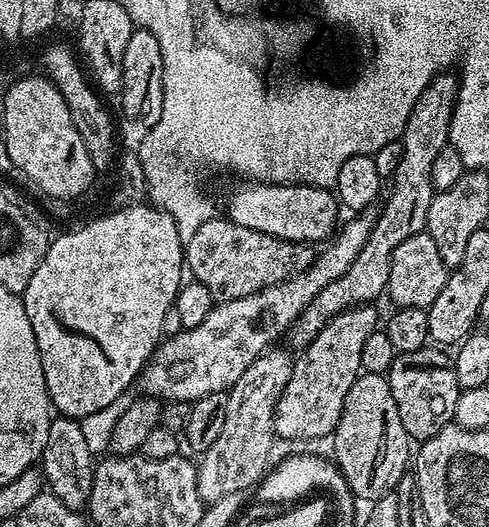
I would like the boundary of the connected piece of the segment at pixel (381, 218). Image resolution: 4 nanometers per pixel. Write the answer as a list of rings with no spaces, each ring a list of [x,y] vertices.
[[[445,71],[438,74],[435,79],[418,95],[418,103],[410,111],[404,128],[402,159],[398,163],[396,172],[390,178],[392,194],[388,202],[381,208],[376,216],[374,227],[370,231],[370,239],[366,239],[366,247],[358,251],[358,259],[330,287],[324,287],[298,315],[298,319],[286,332],[287,348],[292,351],[303,351],[307,345],[342,311],[352,309],[355,305],[366,305],[375,302],[375,297],[383,298],[390,279],[390,259],[394,259],[394,250],[410,235],[418,235],[427,230],[426,215],[430,215],[430,203],[434,196],[430,167],[442,147],[450,144],[450,119],[456,106],[456,91],[458,77],[455,72]]]

